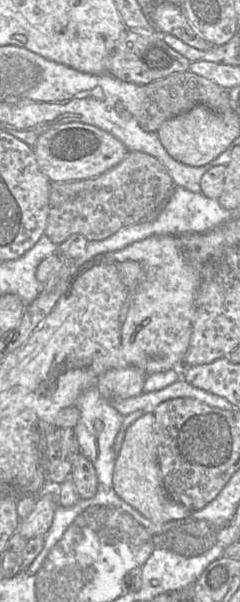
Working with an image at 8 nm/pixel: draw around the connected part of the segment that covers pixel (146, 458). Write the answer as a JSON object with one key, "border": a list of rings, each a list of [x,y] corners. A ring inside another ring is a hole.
{"border":[[[153,413],[144,414],[126,430],[116,456],[113,489],[117,496],[155,524],[179,520],[191,515],[190,510],[171,499],[163,485],[154,435]]]}

